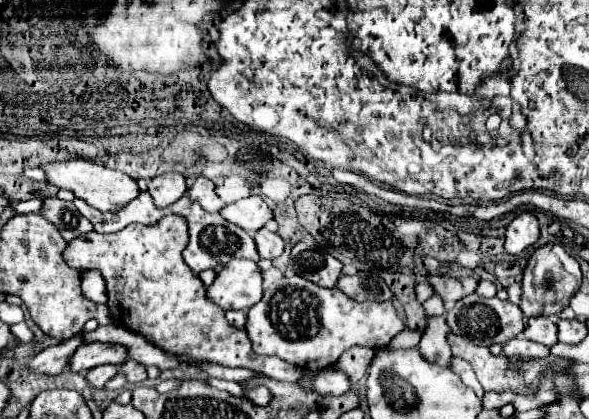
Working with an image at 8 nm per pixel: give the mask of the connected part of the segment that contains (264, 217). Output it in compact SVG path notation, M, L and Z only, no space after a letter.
M251 195L247 199L241 199L223 207L221 215L251 235L255 235L267 221L273 219L273 211L257 195Z

